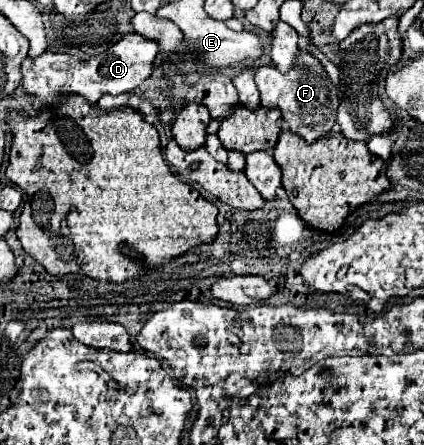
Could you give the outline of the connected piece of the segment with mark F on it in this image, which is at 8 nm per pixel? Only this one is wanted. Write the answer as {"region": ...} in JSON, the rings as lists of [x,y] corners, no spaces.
{"region":[[[299,50],[289,72],[279,72],[275,66],[259,66],[255,70],[255,86],[259,88],[261,104],[269,108],[281,108],[283,120],[287,122],[289,130],[299,134],[307,142],[331,132],[337,118],[339,96],[331,78],[323,70],[323,64],[311,52]]]}

